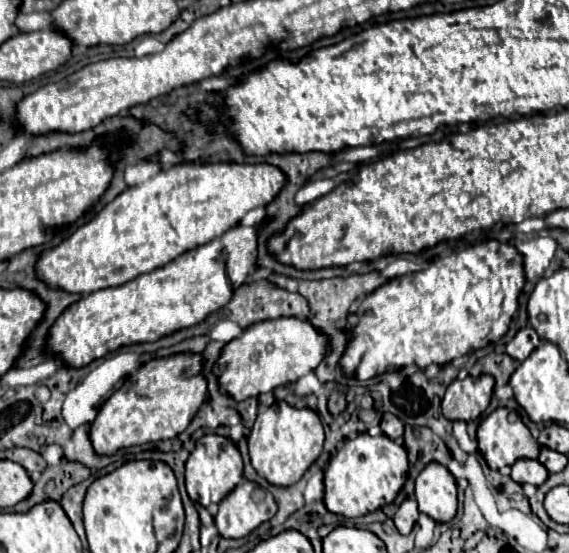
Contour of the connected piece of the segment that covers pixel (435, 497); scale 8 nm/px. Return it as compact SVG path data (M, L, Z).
M429 462L415 480L419 510L435 522L449 522L457 512L457 484L451 472L439 462Z

